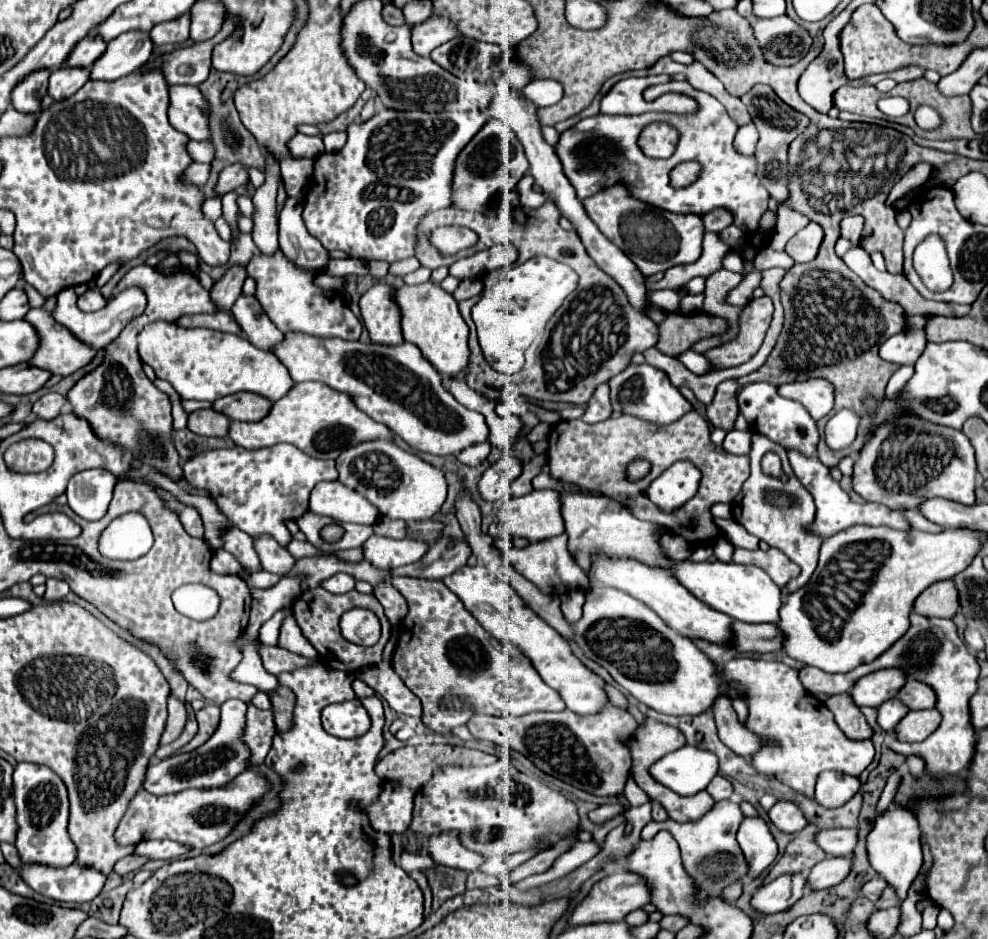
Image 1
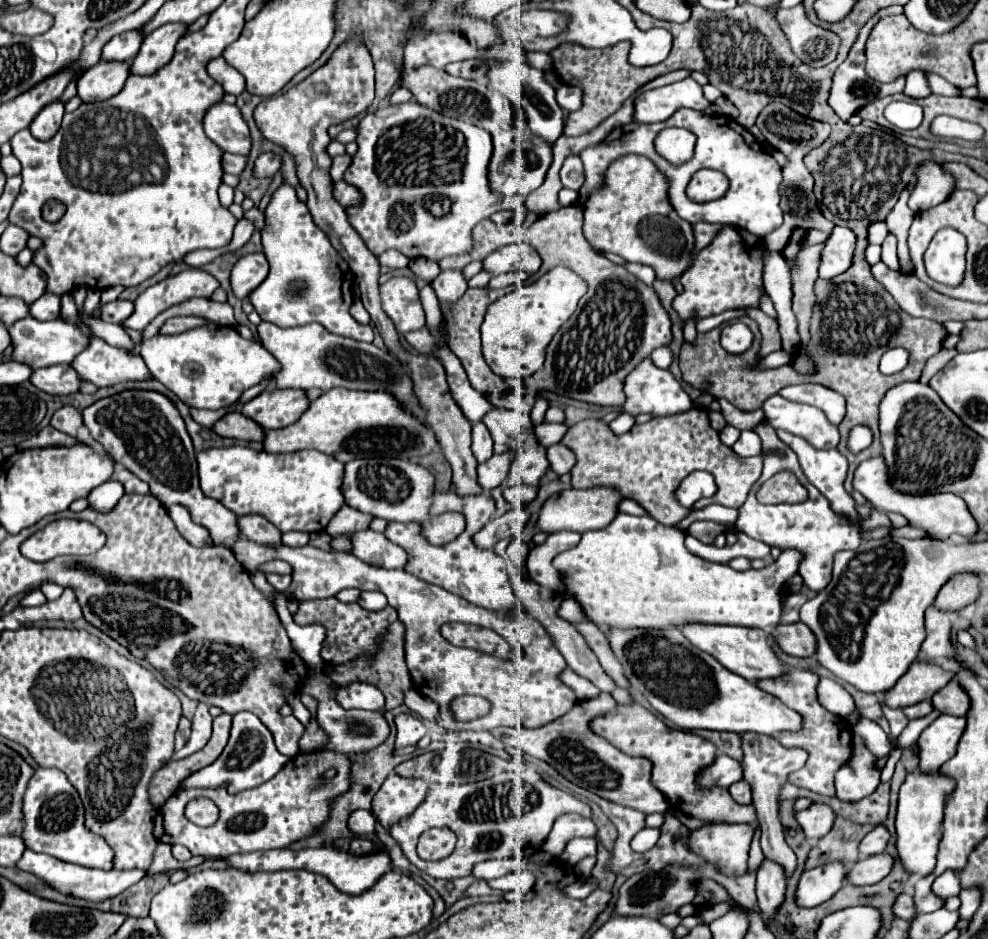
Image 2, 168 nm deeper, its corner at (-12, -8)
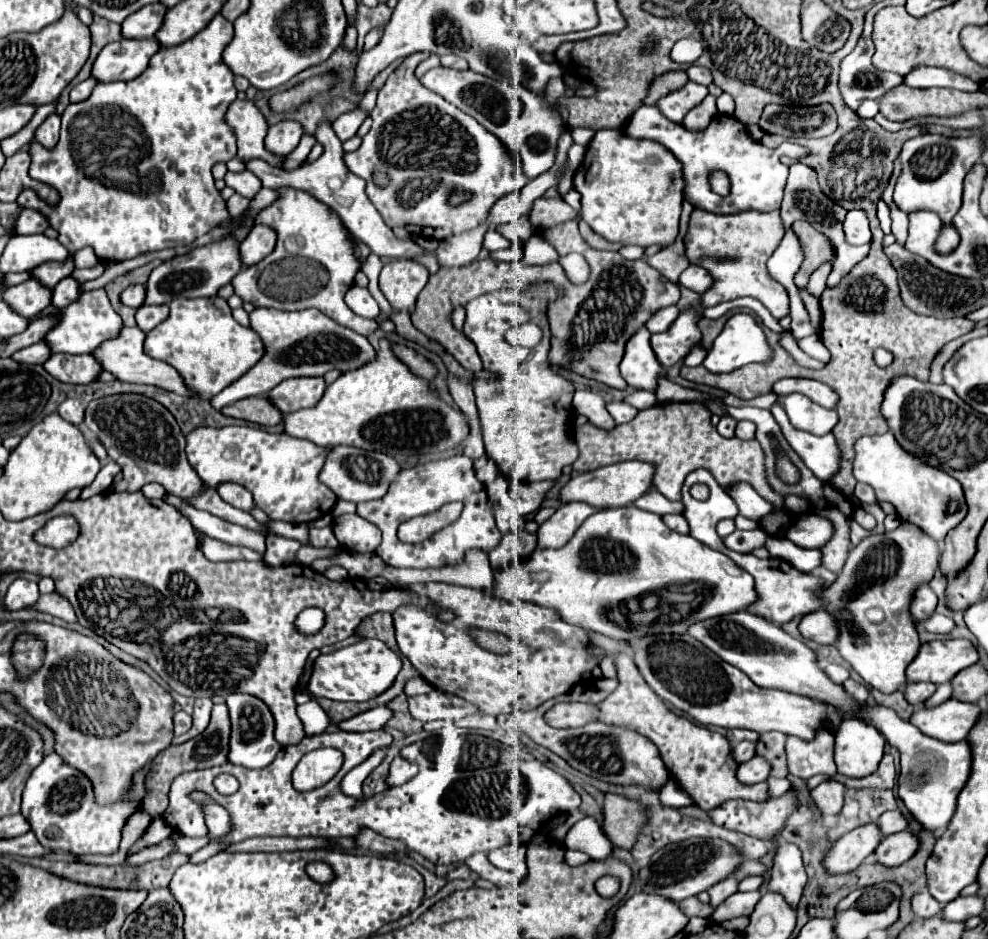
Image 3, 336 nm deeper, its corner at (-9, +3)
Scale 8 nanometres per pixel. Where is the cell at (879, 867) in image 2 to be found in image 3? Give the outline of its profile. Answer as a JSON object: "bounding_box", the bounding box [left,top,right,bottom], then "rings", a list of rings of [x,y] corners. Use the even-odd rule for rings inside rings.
{"bounding_box":[875,831,921,867],"rings":[[[915,831],[893,833],[893,835],[887,835],[879,843],[875,857],[879,863],[883,863],[887,867],[895,867],[895,865],[901,865],[907,859],[911,859],[917,853],[919,845],[921,845],[921,839]]]}

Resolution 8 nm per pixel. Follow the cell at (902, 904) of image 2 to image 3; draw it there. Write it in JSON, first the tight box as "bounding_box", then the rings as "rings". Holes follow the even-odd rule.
{"bounding_box":[911,891,943,919],"rings":[[[927,891],[917,893],[911,903],[913,903],[913,913],[915,913],[917,917],[923,917],[923,919],[941,915],[941,911],[943,911],[943,905],[941,905],[939,901],[935,901]]]}

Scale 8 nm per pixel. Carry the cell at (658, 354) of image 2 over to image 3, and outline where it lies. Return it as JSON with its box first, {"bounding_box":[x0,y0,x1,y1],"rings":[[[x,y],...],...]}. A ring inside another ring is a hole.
{"bounding_box":[651,307,701,367],"rings":[[[689,307],[687,311],[679,313],[679,317],[665,333],[651,335],[651,347],[663,367],[671,367],[677,361],[685,359],[689,351],[701,343],[701,331],[697,327],[699,319],[701,315],[697,309]]]}

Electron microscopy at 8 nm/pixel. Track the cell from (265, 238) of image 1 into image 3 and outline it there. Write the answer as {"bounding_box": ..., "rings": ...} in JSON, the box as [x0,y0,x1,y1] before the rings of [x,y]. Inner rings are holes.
{"bounding_box":[226,193,249,217],"rings":[[[235,193],[226,201],[226,204],[231,216],[237,217],[246,210],[249,205],[249,199]]]}

